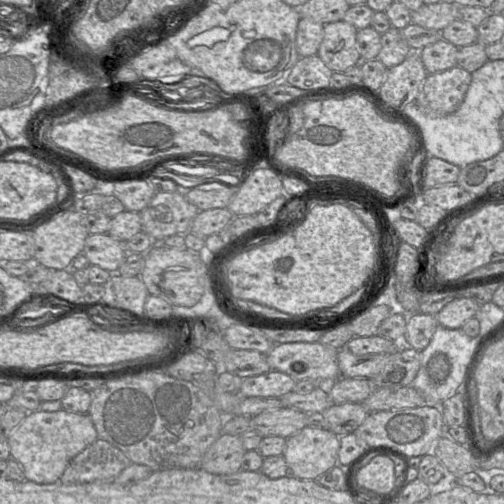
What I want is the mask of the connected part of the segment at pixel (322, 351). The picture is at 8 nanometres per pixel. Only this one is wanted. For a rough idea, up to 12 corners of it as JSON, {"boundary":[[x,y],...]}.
{"boundary":[[320,342],[275,345],[271,370],[295,381],[342,377],[337,352]]}

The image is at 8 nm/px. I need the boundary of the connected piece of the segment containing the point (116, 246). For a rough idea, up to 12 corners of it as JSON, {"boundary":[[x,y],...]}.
{"boundary":[[89,234],[82,252],[92,265],[116,273],[127,256],[109,234]]}

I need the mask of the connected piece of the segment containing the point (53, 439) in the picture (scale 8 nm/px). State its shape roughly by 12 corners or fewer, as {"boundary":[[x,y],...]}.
{"boundary":[[28,412],[8,436],[26,480],[59,482],[97,439],[87,413]]}

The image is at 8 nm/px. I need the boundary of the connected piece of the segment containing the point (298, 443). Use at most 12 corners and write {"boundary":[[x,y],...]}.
{"boundary":[[306,426],[286,439],[289,474],[316,480],[338,465],[340,437]]}

